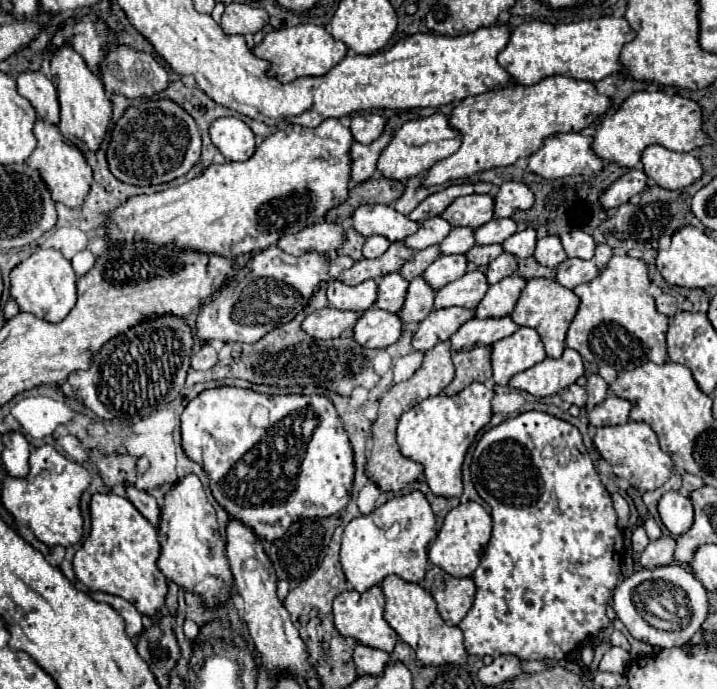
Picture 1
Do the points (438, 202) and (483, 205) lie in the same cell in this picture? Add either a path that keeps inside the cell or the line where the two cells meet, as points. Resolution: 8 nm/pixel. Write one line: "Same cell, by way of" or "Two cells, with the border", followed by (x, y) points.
Two cells, with the border (441, 216), (443, 211), (459, 197), (474, 194), (493, 194)

